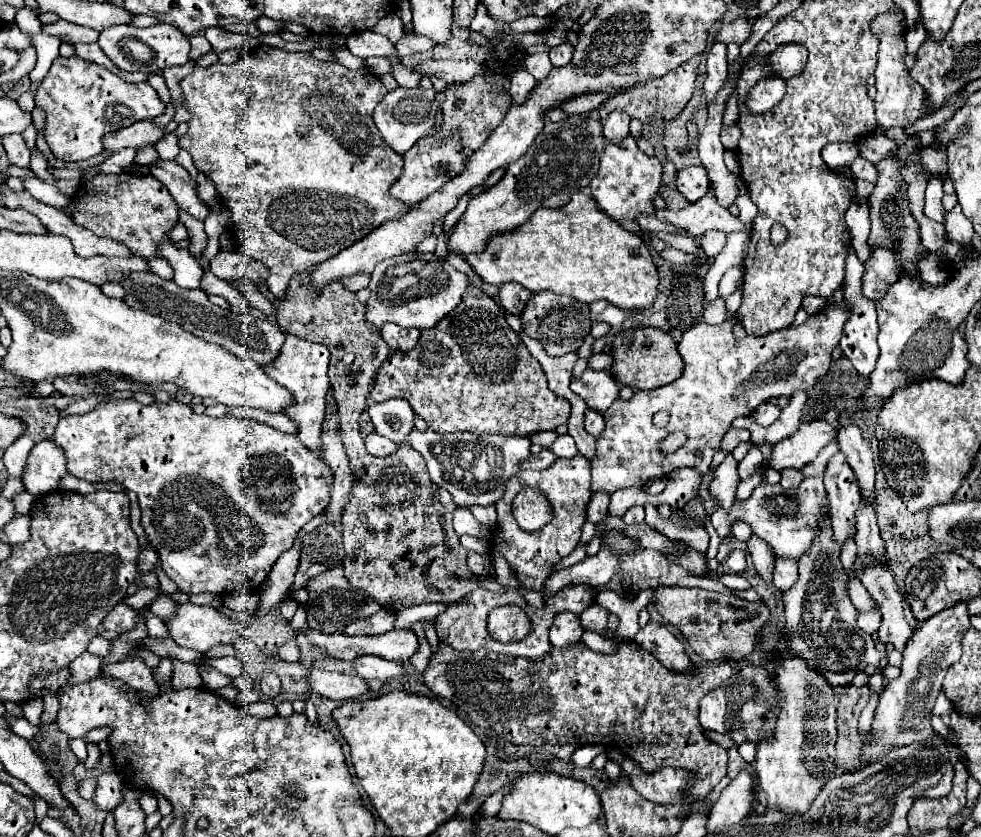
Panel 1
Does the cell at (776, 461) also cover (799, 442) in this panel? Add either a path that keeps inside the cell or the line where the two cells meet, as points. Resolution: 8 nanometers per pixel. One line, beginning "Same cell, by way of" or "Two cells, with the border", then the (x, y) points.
Same cell, by way of (787, 451)

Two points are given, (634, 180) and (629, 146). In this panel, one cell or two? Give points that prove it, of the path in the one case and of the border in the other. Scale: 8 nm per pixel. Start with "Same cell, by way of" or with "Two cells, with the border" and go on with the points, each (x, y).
Same cell, by way of (631, 160), (633, 150)

